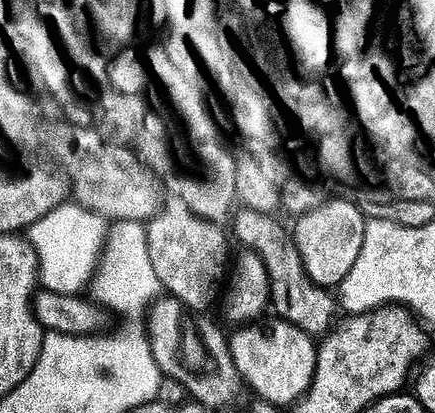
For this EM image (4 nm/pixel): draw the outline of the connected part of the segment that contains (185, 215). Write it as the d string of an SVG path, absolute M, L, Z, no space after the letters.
M180 197L172 198L164 203L164 209L160 214L147 222L151 264L154 265L155 273L159 276L164 289L172 297L177 298L186 309L205 310L211 307L217 298L220 299L226 285L231 262L229 244L220 225L198 217Z

